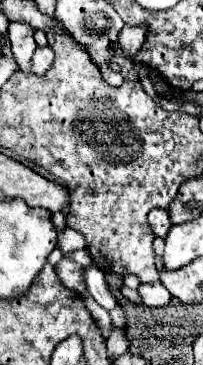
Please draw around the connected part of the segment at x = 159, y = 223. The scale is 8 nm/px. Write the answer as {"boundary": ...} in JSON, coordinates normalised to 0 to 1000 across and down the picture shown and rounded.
{"boundary":[[[749,573],[729,584],[729,616],[739,616],[739,627],[749,627],[749,638],[768,649],[808,649],[847,611],[837,611],[837,595],[828,595],[828,584],[808,573]]]}

